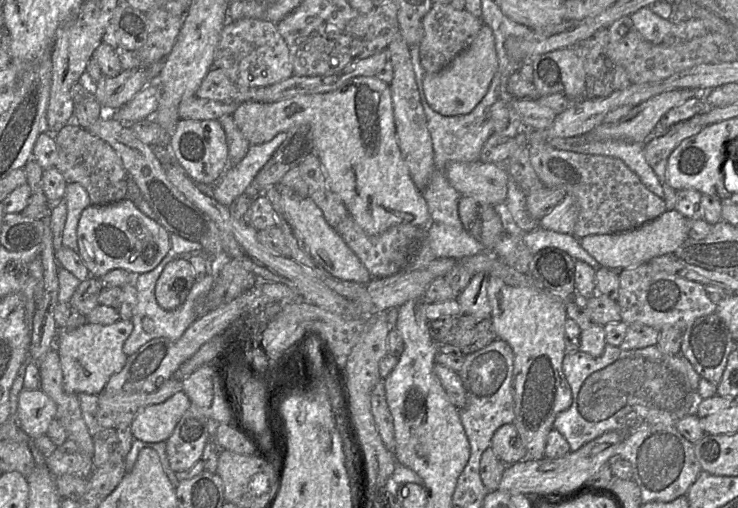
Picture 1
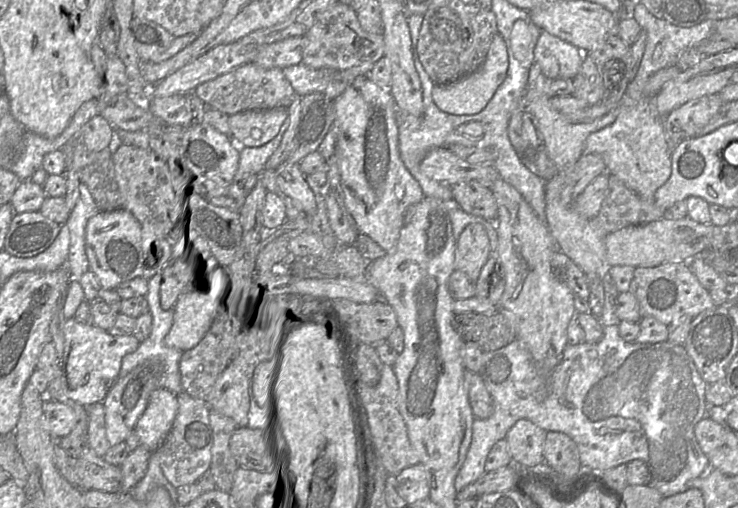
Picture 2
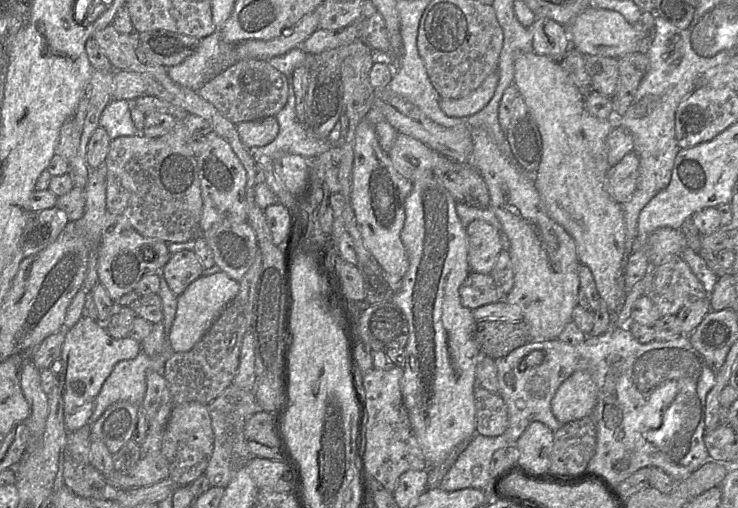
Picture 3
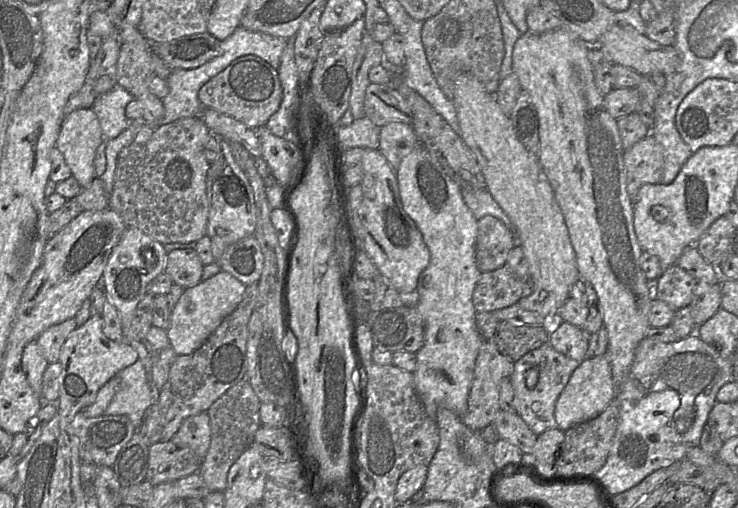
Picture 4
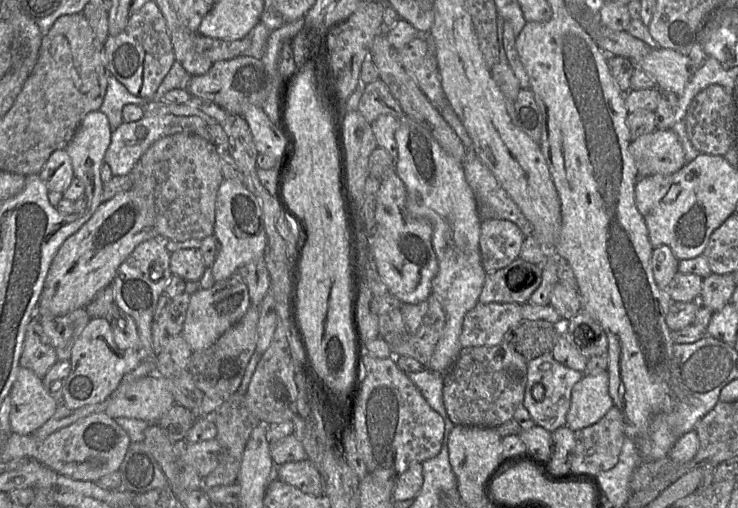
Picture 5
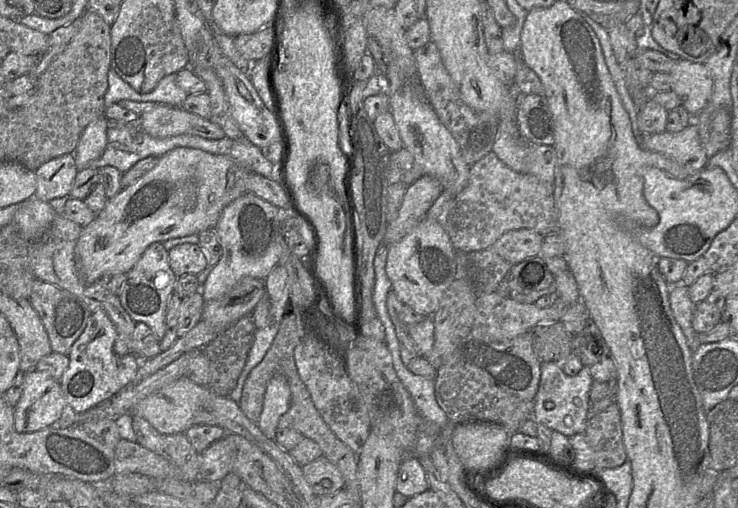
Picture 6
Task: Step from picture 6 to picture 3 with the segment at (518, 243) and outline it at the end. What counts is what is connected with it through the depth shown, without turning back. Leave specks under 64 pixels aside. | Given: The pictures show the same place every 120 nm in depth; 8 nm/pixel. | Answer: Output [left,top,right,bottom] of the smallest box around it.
[466,220,502,274]

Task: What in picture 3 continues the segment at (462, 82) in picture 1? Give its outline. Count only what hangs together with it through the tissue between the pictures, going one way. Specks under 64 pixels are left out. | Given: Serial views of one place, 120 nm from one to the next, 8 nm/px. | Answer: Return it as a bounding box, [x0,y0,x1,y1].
[441,71,499,117]

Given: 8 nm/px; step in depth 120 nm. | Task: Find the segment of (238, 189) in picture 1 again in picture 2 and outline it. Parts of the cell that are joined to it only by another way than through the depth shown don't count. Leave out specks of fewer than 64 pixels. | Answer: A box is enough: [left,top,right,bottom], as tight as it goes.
[234,118,290,183]

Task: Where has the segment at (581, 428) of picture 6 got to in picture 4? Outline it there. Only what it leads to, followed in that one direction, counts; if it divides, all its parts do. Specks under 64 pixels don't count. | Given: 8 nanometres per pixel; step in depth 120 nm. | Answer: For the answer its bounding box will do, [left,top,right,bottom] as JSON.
[508,343,580,436]

